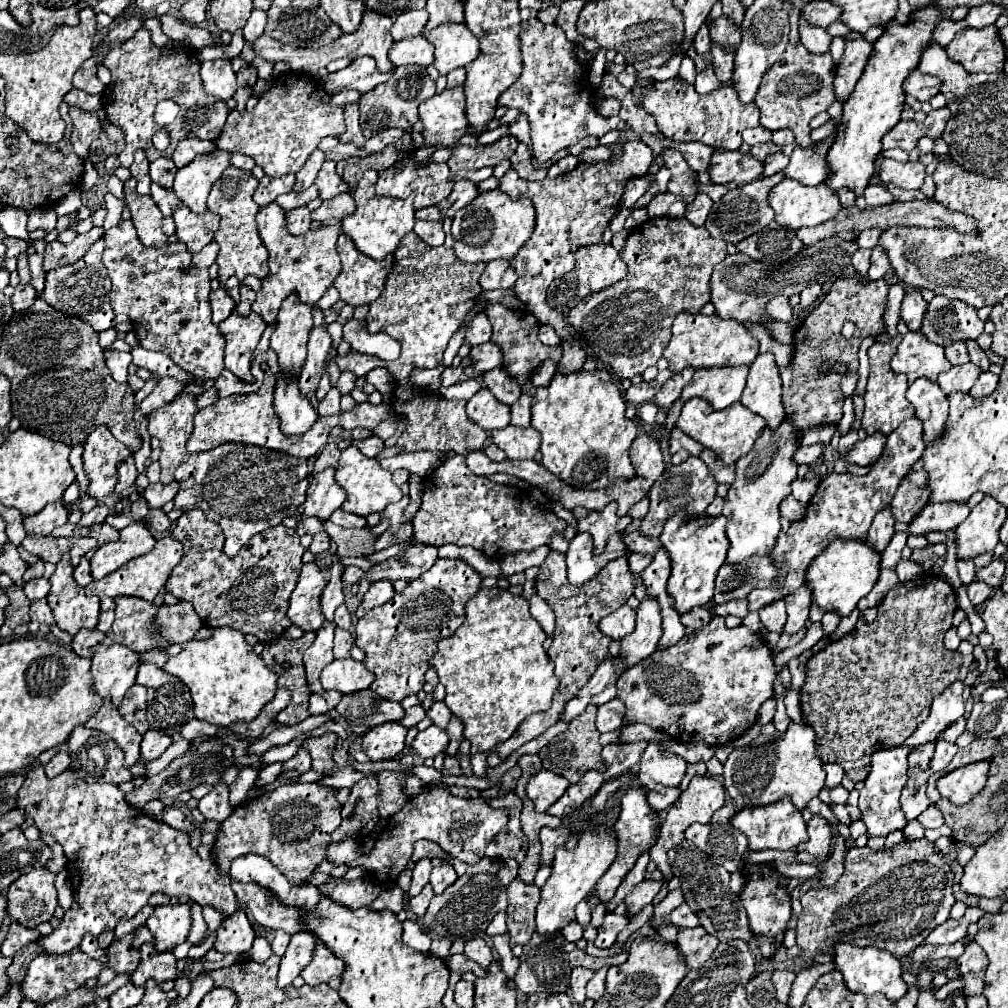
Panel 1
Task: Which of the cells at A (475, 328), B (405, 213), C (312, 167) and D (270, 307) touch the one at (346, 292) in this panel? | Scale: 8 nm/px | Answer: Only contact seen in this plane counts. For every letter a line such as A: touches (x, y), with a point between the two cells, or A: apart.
A: apart
B: touches (361, 251)
C: apart
D: touches (339, 259)

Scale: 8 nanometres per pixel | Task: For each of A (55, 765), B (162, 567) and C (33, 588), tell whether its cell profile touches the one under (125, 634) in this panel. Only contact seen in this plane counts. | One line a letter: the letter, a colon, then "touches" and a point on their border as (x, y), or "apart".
A: apart
B: touches (134, 597)
C: apart

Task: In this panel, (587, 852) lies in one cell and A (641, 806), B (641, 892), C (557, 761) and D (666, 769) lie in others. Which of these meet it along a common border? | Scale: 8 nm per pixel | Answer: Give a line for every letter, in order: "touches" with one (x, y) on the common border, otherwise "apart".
A: touches (611, 863)
B: apart
C: apart
D: apart

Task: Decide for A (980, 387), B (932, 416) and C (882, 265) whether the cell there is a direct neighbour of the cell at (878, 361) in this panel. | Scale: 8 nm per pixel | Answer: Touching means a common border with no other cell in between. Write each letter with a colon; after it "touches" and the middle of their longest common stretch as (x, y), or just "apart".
A: apart
B: touches (908, 399)
C: apart

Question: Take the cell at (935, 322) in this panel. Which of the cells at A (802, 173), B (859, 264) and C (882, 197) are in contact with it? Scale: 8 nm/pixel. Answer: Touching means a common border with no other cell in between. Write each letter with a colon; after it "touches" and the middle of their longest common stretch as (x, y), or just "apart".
A: apart
B: apart
C: apart

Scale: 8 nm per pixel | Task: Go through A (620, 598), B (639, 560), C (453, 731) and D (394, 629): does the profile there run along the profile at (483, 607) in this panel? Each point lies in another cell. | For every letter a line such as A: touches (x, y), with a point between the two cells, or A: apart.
A: touches (553, 695)
B: apart
C: touches (462, 724)
D: touches (455, 631)

